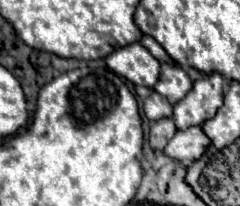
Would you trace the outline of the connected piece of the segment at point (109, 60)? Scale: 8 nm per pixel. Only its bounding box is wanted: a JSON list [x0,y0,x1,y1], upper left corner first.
[106,42,160,88]

